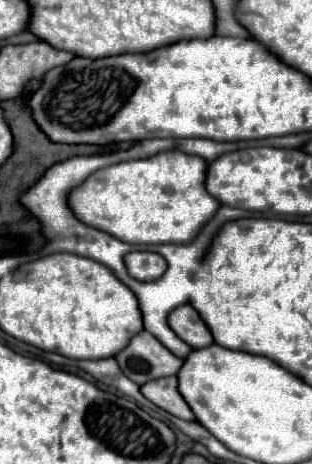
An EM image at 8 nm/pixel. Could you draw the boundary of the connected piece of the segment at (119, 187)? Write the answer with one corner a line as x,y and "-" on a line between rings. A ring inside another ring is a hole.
162,151
160,155
140,159
140,161
124,161
112,167
104,167
92,173
80,187
74,187
68,195
68,207
82,221
100,231
108,231
108,235
134,245
154,245
154,243
188,243
192,241
200,227
216,213
220,203
208,195
204,187
206,161
188,155
182,151

